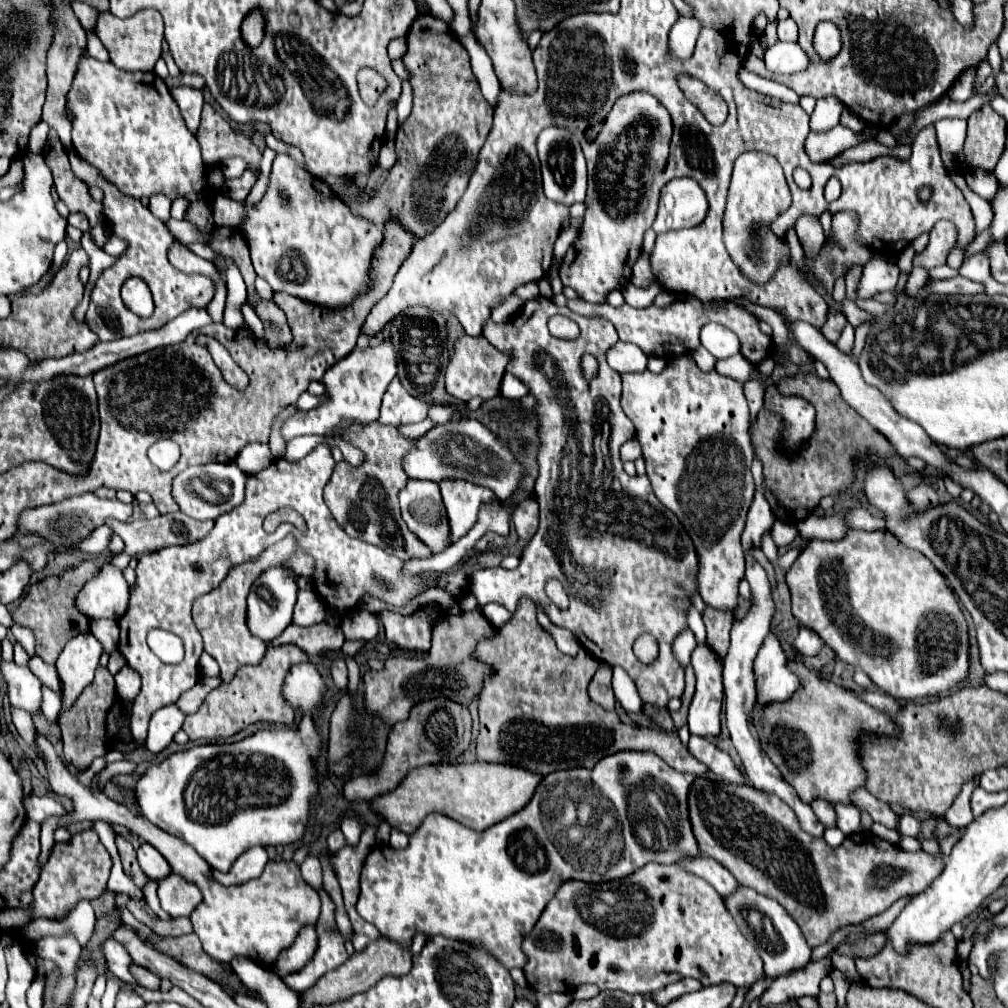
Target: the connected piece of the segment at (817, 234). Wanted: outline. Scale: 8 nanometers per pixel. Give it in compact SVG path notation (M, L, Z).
M798 218L794 229L808 254L815 255L822 248L824 230L820 224L820 218Z

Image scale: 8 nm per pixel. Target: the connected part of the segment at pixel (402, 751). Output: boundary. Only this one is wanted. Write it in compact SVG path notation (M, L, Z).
M448 698L422 700L410 710L410 718L406 722L400 722L390 730L382 768L372 778L366 778L366 782L354 782L354 778L346 780L344 796L350 802L356 802L386 794L394 790L412 768L436 762L450 762L456 756L460 756L470 746L470 742L472 742L472 716L468 706L462 706Z

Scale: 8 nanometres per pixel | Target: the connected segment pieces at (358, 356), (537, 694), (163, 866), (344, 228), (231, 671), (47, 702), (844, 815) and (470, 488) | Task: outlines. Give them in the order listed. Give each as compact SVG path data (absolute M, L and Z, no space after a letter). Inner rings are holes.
M390 338L382 340L376 346L352 350L346 358L338 360L332 368L328 368L321 379L330 400L312 410L296 410L288 420L284 420L282 430L280 430L282 438L288 442L304 434L334 434L334 432L342 434L354 422L366 424L366 422L376 420L382 396L390 380L398 372L398 360L400 360L400 354Z
M522 600L510 622L494 628L494 636L482 638L474 656L494 668L494 674L484 678L478 696L480 734L476 746L480 762L514 764L546 776L556 770L580 766L590 770L606 754L640 750L662 756L666 764L680 772L704 774L708 770L690 756L678 735L678 730L687 723L688 709L695 693L696 678L691 664L685 668L681 708L672 712L675 713L675 731L664 732L660 728L628 726L616 712L608 712L592 702L588 696L588 682L596 672L598 660L588 650L580 650L576 656L562 654L552 634L538 624L536 608L530 600Z
M144 842L138 848L138 862L140 862L140 868L146 872L146 876L152 880L162 880L162 878L166 878L166 874L172 874L170 864L148 842Z
M284 154L276 156L270 172L268 190L264 198L252 208L246 208L244 202L230 200L228 196L220 194L212 198L212 208L216 226L237 224L239 227L240 222L244 222L254 270L260 278L270 282L270 288L274 292L286 292L328 310L346 308L350 302L354 302L354 298L370 292L370 286L374 284L374 250L378 250L378 246L382 244L382 228L360 216L354 216L324 180L314 178L314 174L296 166L292 158ZM282 194L288 194L288 202L282 198Z
M288 536L286 540L278 542L278 552L264 552L262 554L262 564L238 564L238 566L230 568L224 584L220 584L218 590L212 590L206 596L200 596L194 602L194 608L192 608L194 622L204 638L204 650L208 654L212 654L216 658L216 662L220 664L222 684L230 682L240 666L260 662L264 652L266 652L266 644L262 640L254 638L246 626L246 596L248 596L248 590L250 590L254 578L258 578L270 566L290 566L290 570L294 570L298 576L304 576L306 580L312 576L314 562L304 552L302 552L304 560L296 562L294 560L296 552L302 552L302 550L298 550L294 546L294 538Z
M42 688L42 692L44 692L44 702L42 702L42 712L44 712L44 716L48 718L48 722L50 724L56 724L56 718L58 718L58 712L60 712L60 708L62 708L62 700L50 690L50 688Z
M836 803L841 810L841 830L846 836L860 832L861 830L861 811L855 806Z
M444 478L440 482L440 490L444 506L448 510L454 542L472 530L472 526L478 522L480 508L490 500L496 500L490 488L474 486L472 482L462 480Z

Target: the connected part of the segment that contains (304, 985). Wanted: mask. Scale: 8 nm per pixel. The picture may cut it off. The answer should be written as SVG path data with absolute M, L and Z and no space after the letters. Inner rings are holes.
M320 888L318 894L322 900L322 912L316 926L318 950L314 958L308 962L308 966L282 978L283 982L295 991L304 991L312 987L326 972L338 968L348 958L346 948L344 948L344 936L336 928L334 902L324 888Z

